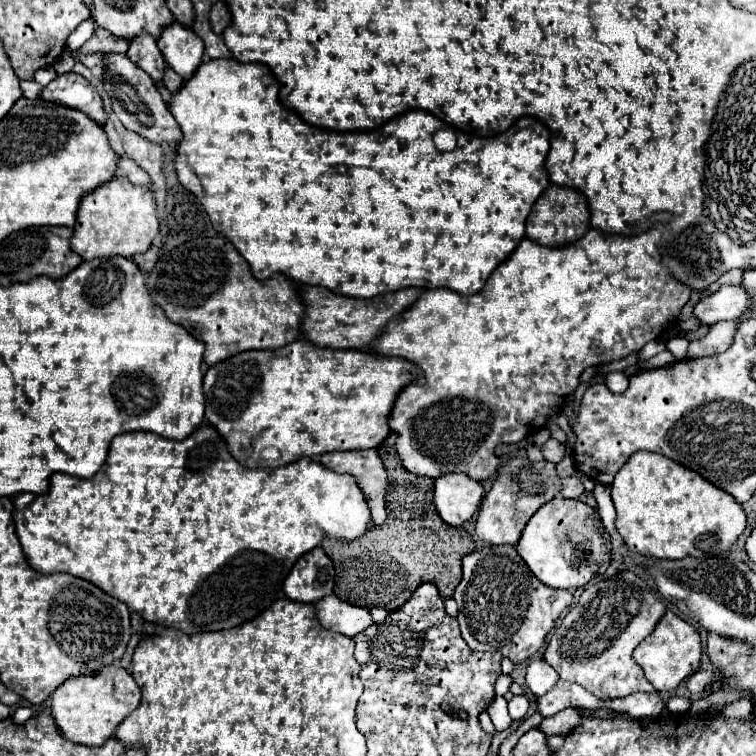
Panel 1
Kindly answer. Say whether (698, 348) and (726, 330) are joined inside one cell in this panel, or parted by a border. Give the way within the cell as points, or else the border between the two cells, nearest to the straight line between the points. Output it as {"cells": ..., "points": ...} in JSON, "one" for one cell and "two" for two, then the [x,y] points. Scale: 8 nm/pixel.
{"cells":"one","points":[[712,341]]}

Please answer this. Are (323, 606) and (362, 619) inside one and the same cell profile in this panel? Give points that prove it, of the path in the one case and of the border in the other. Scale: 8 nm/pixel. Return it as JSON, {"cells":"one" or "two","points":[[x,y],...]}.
{"cells":"one","points":[[333,611]]}

